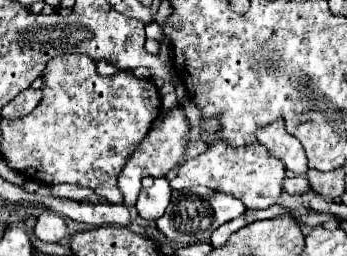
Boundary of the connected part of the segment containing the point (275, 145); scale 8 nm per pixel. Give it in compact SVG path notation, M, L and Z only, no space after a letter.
M281 120L259 130L257 138L265 148L269 148L269 152L273 152L273 156L277 156L285 164L285 168L289 172L305 174L309 169L308 160L301 143L285 132Z

